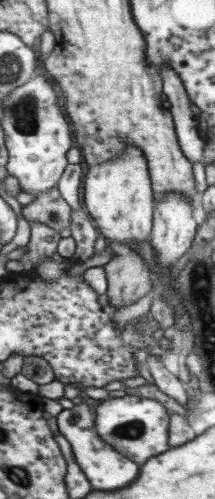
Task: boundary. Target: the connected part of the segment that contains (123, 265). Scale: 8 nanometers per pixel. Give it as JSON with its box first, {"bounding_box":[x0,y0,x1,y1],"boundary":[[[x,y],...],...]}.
{"bounding_box":[102,253,150,306],"boundary":[[[117,253],[102,266],[107,280],[106,296],[108,302],[112,306],[128,306],[134,304],[138,298],[142,298],[148,290],[150,290],[150,272],[146,270],[142,258],[138,254],[122,254]]]}

